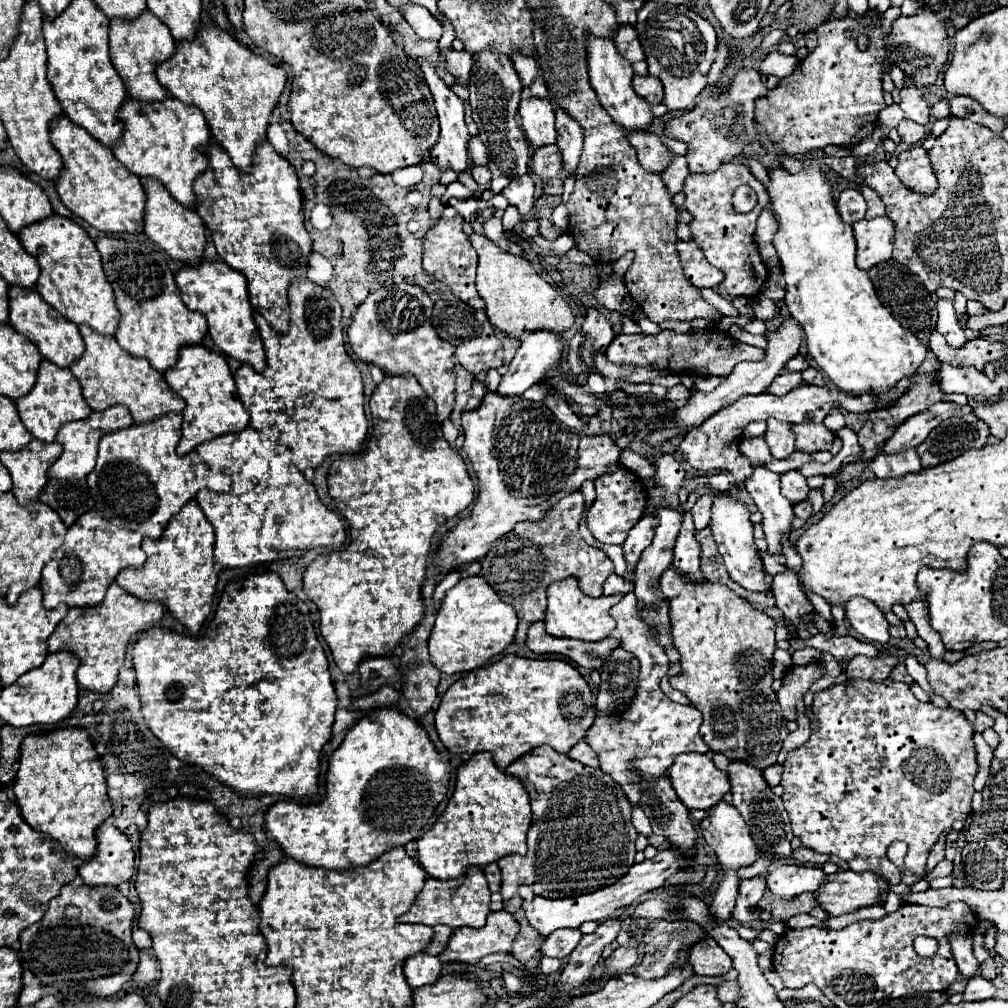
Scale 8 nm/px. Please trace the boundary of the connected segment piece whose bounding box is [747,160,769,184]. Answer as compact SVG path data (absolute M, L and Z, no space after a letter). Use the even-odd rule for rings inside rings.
M747 160L747 168L761 180L761 184L767 184L769 182L769 176L767 176L767 168L759 162L759 160Z

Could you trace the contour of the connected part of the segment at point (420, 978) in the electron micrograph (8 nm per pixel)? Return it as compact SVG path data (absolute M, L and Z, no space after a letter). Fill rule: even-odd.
M419 952L419 954L405 960L403 972L405 972L405 978L407 978L409 986L419 988L419 986L437 982L437 978L441 974L441 962L439 962L437 956Z

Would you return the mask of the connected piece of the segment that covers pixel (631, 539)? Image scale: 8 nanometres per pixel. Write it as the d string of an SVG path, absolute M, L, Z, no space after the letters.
M645 514L631 530L629 536L623 544L623 552L625 552L625 560L629 564L637 564L641 552L653 542L655 536L655 528L657 528L659 520L655 514Z

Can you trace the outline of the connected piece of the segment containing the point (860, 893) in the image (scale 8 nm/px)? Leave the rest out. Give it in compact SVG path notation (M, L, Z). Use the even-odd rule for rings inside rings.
M839 870L825 876L823 884L813 892L813 896L827 916L841 916L857 908L877 904L879 888L885 890L887 884L871 872L857 874L853 870Z

